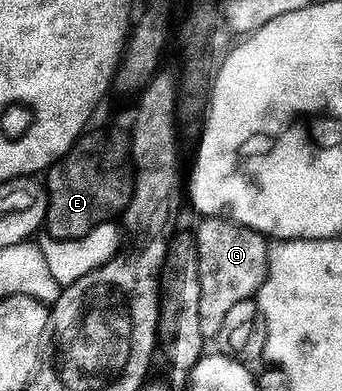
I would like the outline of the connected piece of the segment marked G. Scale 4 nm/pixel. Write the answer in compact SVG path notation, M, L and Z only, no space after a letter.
M204 217L194 227L198 245L198 281L201 285L199 296L199 324L205 341L217 338L222 329L226 313L230 313L238 301L253 298L259 291L268 272L269 240L260 232L234 223L231 219Z

